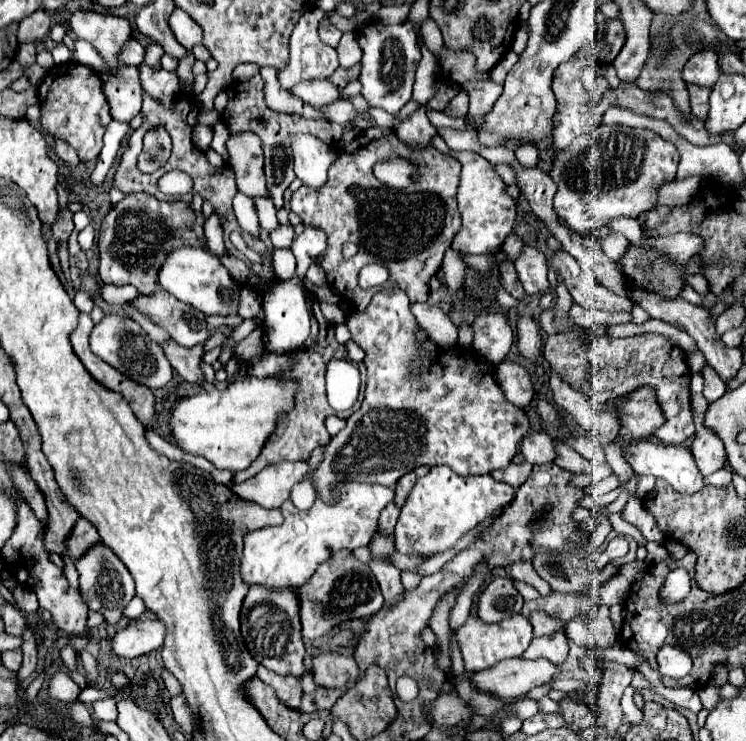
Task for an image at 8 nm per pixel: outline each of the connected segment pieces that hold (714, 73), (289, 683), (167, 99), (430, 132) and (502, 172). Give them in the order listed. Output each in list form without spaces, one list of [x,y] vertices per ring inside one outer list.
[[[715,50],[697,52],[693,58],[689,58],[681,74],[685,84],[695,84],[701,88],[713,88],[719,76],[721,76],[721,68],[719,68]]]
[[[259,666],[257,676],[259,676],[259,680],[263,680],[263,682],[267,682],[269,686],[275,688],[279,702],[283,702],[285,706],[297,708],[297,706],[301,704],[301,694],[303,694],[303,690],[301,690],[299,678],[295,678],[295,676],[279,676],[279,674],[267,670],[265,666]]]
[[[147,64],[139,66],[141,86],[145,92],[149,92],[153,98],[159,98],[163,106],[171,106],[175,92],[179,90],[179,78],[175,72],[169,70],[153,70]]]
[[[421,104],[407,120],[403,120],[395,128],[395,134],[409,146],[427,146],[427,144],[431,144],[431,138],[437,134],[437,130],[429,122],[425,110],[427,110],[427,106]]]
[[[501,164],[494,165],[494,168],[506,184],[513,184],[513,186],[517,186],[517,176],[515,176],[515,170],[507,165]]]

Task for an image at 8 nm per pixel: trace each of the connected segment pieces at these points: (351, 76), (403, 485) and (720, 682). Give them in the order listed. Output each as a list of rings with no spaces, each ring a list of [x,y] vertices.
[[[355,64],[353,68],[348,69],[338,67],[329,80],[331,80],[337,88],[341,88],[341,90],[343,90],[349,82],[353,82],[353,80],[357,80],[357,78],[359,78],[359,70],[361,70],[361,64]]]
[[[419,466],[419,468],[407,472],[403,478],[399,478],[399,482],[397,482],[397,486],[395,486],[395,502],[397,502],[399,506],[407,500],[407,494],[409,494],[411,486],[415,484],[415,480],[421,478],[421,476],[425,476],[427,472],[429,472],[427,466]]]
[[[717,664],[715,672],[713,672],[711,680],[709,680],[709,684],[713,684],[713,686],[725,686],[727,684],[727,674],[729,674],[729,670],[723,664]]]

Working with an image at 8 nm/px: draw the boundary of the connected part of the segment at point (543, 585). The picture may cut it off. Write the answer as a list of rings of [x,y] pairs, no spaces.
[[[531,562],[507,564],[507,566],[505,566],[505,572],[507,572],[507,576],[511,576],[511,578],[515,578],[515,580],[527,582],[527,584],[533,586],[541,596],[549,596],[549,594],[551,594],[551,586],[533,570]]]

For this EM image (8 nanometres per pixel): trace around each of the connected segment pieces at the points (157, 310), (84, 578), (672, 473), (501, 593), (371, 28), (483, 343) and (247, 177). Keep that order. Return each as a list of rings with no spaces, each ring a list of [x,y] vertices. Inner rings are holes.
[[[159,290],[149,296],[139,294],[129,304],[141,314],[145,314],[153,324],[165,328],[179,346],[191,348],[211,336],[205,326],[205,316],[199,310],[187,306],[185,302],[179,302],[165,290]]]
[[[99,544],[99,546],[91,548],[83,558],[75,560],[75,566],[79,570],[81,596],[85,598],[87,606],[91,610],[103,612],[107,624],[117,624],[123,616],[123,608],[135,596],[135,582],[133,582],[129,570],[125,568],[125,564],[105,544]]]
[[[643,440],[643,442],[631,442],[631,446],[621,446],[621,448],[625,462],[633,468],[635,474],[651,474],[655,478],[663,478],[681,494],[695,494],[705,486],[703,476],[695,466],[691,452],[685,446],[665,446],[655,440]]]
[[[495,578],[483,592],[477,604],[477,614],[483,622],[501,622],[523,608],[523,596],[513,586],[511,578]]]
[[[369,20],[363,28],[359,28],[357,40],[363,50],[363,72],[359,78],[363,84],[363,96],[371,106],[379,106],[389,114],[397,114],[411,100],[411,74],[415,82],[415,70],[421,60],[421,50],[411,22],[407,20],[401,24],[383,24],[379,20]]]
[[[481,310],[475,318],[473,332],[475,332],[473,348],[483,358],[487,358],[487,362],[493,362],[493,366],[497,366],[507,358],[509,348],[513,344],[513,332],[507,318],[491,310]]]
[[[253,132],[231,134],[227,140],[227,152],[231,156],[231,168],[237,176],[237,188],[249,198],[271,198],[265,186],[263,174],[263,150],[261,140]]]

